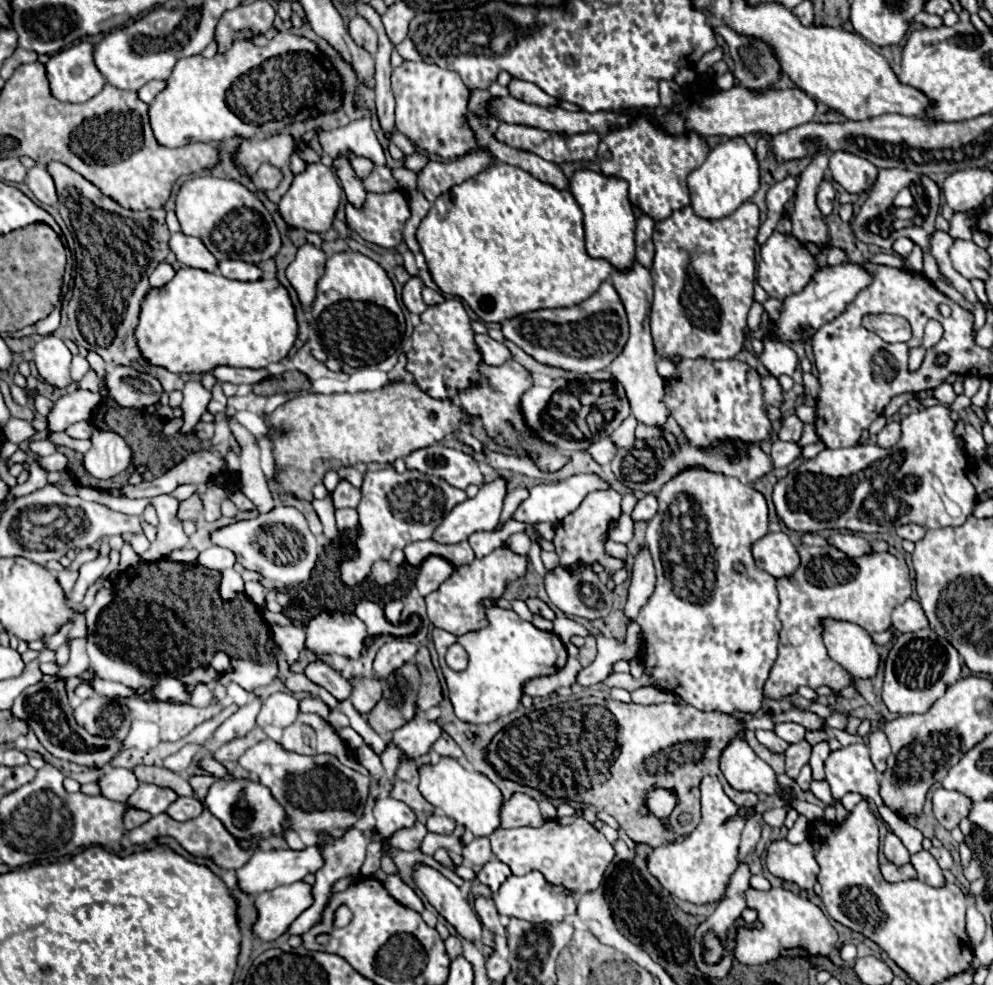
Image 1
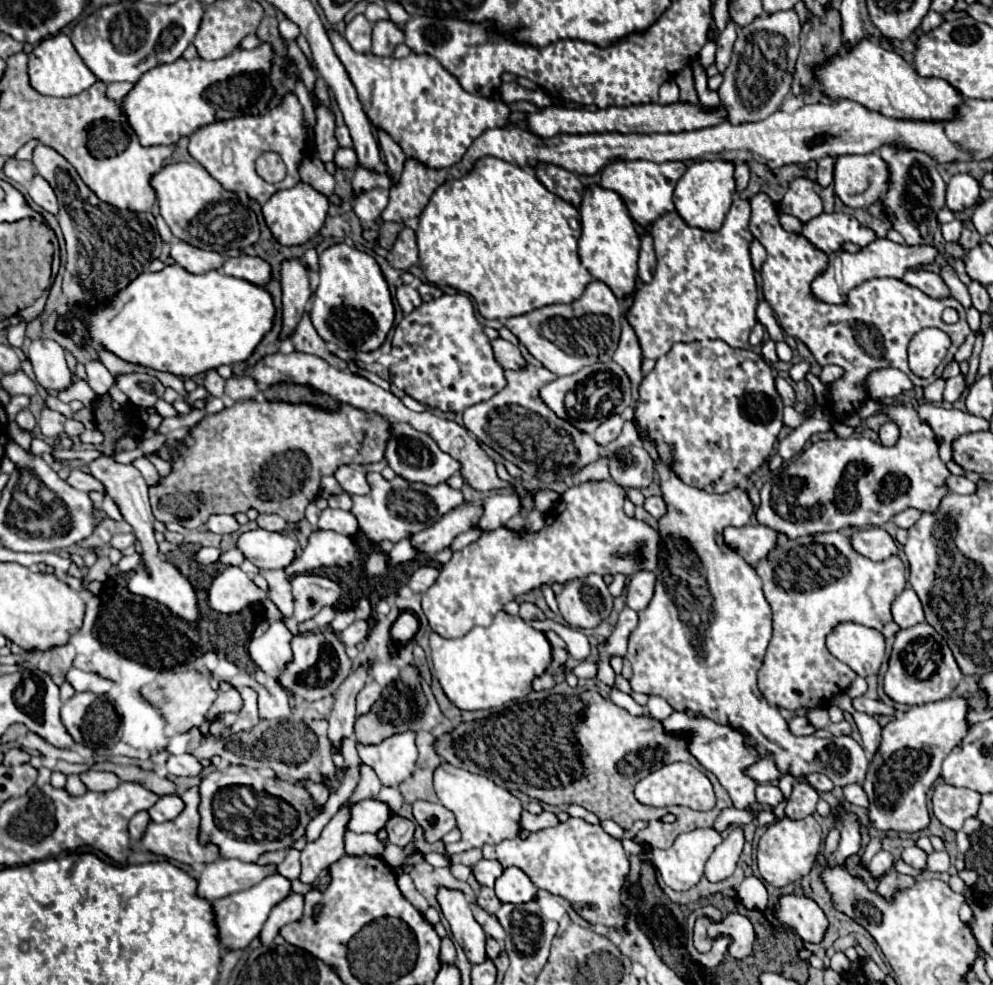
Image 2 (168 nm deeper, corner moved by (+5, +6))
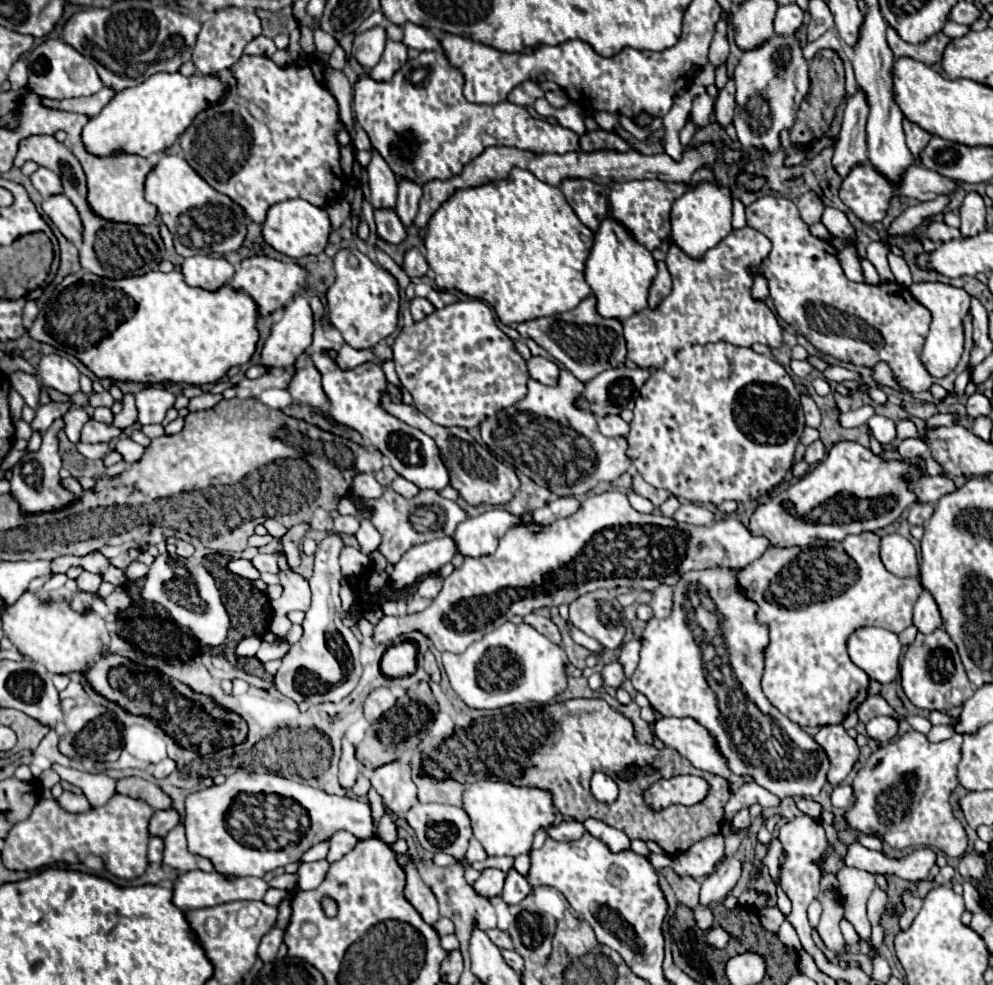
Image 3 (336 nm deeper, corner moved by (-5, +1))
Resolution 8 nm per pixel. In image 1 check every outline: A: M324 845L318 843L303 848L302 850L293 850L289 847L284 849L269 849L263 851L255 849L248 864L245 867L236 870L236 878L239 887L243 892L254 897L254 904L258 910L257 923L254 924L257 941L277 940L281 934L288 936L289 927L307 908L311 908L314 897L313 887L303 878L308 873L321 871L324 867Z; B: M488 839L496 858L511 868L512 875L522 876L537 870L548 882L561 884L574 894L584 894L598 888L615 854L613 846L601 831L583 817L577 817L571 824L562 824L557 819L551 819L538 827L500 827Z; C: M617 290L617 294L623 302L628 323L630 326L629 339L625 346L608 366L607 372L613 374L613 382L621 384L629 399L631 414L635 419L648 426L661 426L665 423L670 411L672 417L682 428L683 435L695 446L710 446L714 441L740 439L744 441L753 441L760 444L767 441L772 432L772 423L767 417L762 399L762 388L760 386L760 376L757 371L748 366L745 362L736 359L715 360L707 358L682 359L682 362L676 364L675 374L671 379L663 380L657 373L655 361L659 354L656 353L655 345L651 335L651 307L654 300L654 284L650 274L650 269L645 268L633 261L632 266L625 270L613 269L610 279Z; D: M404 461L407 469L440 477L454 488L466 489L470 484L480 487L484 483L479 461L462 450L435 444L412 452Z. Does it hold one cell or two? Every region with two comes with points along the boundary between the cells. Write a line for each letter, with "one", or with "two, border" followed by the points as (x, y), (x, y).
A: two, border (302, 880), (299, 879), (278, 885), (273, 889), (261, 891), (254, 897)
B: one
C: two, border (665, 380), (663, 403), (668, 410)
D: one

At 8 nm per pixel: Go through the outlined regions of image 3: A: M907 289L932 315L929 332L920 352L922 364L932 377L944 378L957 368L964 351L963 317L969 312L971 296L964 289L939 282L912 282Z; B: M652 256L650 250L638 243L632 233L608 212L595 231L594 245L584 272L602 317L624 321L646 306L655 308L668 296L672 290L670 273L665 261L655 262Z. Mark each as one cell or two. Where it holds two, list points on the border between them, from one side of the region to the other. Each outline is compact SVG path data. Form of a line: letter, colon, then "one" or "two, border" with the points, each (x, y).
A: one
B: two, border (656, 262), (656, 272), (648, 290), (648, 305)

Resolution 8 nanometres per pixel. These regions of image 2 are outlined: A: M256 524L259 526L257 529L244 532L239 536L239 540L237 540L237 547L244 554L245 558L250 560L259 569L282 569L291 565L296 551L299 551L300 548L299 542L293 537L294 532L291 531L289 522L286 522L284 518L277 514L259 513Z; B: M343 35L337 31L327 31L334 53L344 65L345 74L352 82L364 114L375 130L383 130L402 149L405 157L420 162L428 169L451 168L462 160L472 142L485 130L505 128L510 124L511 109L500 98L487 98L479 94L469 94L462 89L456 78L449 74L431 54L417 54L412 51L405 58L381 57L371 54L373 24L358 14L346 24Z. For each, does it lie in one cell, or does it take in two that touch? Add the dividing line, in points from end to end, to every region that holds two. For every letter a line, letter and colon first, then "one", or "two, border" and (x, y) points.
A: two, border (259, 527), (269, 531), (290, 531)
B: two, border (343, 34), (344, 39), (353, 49), (362, 53), (370, 53)

